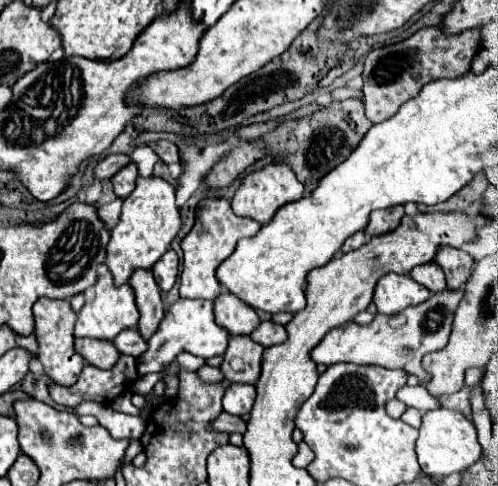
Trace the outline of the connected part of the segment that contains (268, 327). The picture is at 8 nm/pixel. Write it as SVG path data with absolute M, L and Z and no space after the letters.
M263 321L253 333L251 339L261 343L263 347L271 347L271 345L279 345L287 339L287 331L283 325L273 323L273 321Z

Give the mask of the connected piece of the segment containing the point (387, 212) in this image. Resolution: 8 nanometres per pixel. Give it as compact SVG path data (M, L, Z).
M403 205L389 207L389 209L379 209L379 211L375 211L375 215L371 215L371 223L365 227L365 231L373 237L389 233L389 231L399 227L403 215L405 215Z

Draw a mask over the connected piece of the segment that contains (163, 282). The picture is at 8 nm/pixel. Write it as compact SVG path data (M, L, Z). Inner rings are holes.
M169 249L153 267L153 277L157 281L157 285L161 287L161 291L169 291L177 279L179 273L179 257L173 249Z

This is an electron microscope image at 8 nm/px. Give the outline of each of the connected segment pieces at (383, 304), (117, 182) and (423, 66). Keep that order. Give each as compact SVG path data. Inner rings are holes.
M387 273L379 279L375 287L375 305L379 313L399 313L405 307L421 305L431 297L431 291L427 291L423 285L413 281L409 275L397 275Z
M129 163L129 165L125 165L123 169L119 169L119 171L115 173L115 177L111 179L111 183L113 183L113 187L115 187L115 193L117 193L119 197L123 197L123 199L133 193L135 181L137 181L137 165L135 165L135 163Z
M441 25L423 27L405 41L371 49L363 69L363 101L365 115L373 123L385 121L397 113L401 103L415 97L431 79L457 79L471 69L473 57L481 49L481 31L465 29L447 35Z

